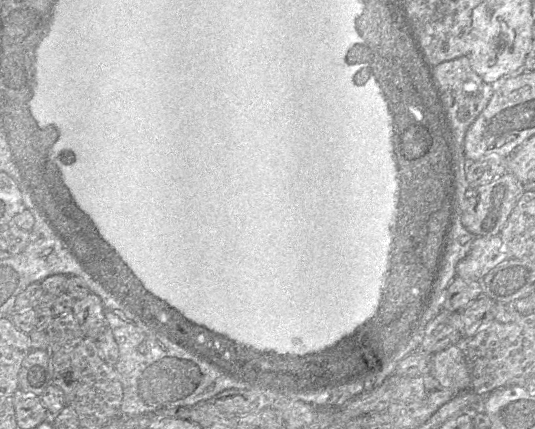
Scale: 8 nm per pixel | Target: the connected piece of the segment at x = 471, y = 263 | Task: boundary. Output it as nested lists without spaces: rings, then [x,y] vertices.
[[[500,235],[479,236],[469,254],[458,264],[457,276],[467,280],[483,280],[509,258],[512,257]]]

